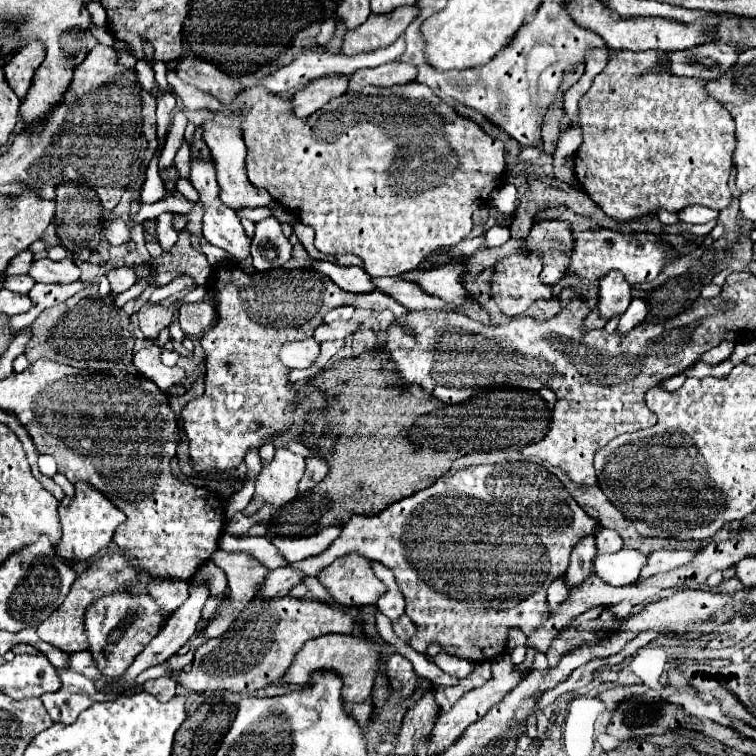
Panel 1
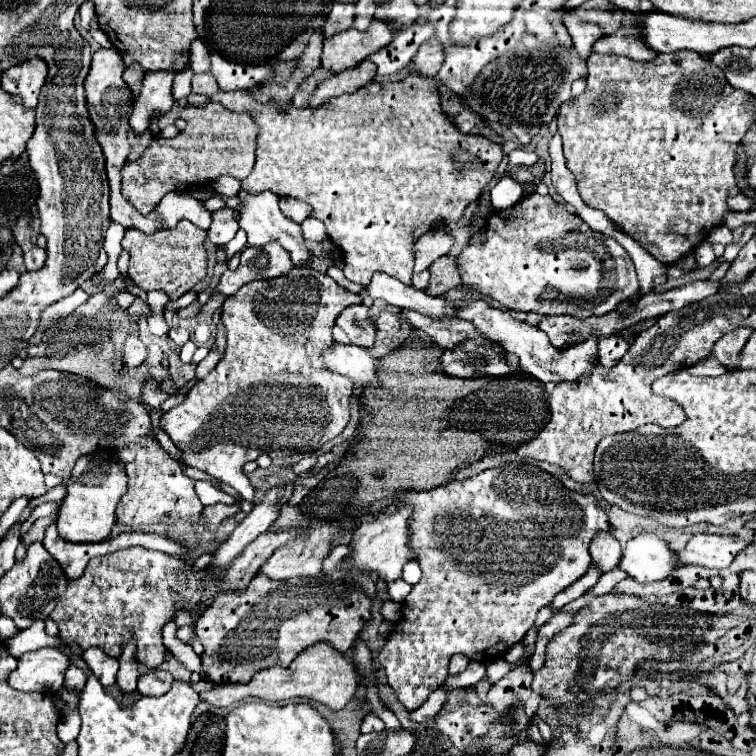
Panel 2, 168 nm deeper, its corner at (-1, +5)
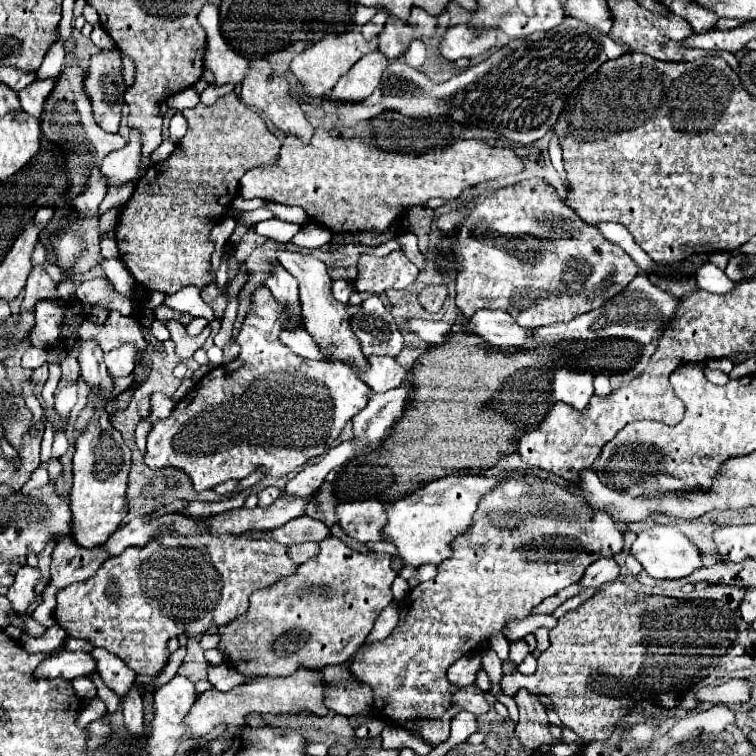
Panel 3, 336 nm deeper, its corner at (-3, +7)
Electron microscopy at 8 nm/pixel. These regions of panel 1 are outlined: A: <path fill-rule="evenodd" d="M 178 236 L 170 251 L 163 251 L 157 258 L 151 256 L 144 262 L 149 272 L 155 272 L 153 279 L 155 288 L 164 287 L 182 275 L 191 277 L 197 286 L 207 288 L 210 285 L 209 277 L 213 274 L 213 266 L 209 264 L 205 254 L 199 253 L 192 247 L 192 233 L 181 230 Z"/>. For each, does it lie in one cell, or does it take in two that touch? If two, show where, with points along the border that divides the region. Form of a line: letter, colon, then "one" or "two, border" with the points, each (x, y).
A: one

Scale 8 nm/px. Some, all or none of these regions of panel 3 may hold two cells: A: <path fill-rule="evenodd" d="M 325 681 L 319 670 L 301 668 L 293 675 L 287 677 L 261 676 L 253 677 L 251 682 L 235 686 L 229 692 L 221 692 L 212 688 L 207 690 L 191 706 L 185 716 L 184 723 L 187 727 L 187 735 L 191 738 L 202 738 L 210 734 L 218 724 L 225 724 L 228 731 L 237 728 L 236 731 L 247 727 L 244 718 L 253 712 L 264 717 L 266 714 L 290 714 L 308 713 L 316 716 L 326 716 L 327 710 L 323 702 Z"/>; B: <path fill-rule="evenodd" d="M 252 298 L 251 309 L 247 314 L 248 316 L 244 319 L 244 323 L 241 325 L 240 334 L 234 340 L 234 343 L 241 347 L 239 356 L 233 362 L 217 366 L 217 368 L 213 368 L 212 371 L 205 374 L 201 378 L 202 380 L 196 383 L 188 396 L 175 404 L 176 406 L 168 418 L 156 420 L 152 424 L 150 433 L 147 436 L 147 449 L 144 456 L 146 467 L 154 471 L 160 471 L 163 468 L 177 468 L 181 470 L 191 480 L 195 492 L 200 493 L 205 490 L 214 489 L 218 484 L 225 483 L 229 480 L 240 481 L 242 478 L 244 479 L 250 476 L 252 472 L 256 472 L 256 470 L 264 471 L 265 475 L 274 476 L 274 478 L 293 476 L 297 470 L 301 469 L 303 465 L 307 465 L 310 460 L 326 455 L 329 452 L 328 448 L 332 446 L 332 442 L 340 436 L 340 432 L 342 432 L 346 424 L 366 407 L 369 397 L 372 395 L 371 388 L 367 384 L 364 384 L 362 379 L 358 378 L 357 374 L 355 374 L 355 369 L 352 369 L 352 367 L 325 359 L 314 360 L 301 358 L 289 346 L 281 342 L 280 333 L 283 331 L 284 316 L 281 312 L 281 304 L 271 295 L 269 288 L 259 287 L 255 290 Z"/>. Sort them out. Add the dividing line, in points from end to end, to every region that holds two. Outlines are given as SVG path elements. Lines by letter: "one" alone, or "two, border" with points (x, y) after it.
A: one
B: one

